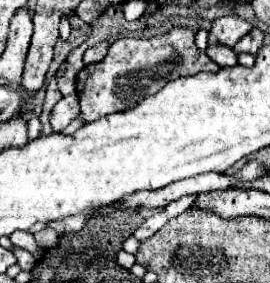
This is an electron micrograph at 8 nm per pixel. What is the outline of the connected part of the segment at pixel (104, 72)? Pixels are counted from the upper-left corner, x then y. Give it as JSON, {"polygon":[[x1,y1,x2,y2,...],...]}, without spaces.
{"polygon":[[172,28,168,34,156,36,152,40,122,36,116,42,112,42,110,48,108,48,106,58,98,64,84,66,78,74,78,78,76,78,76,94,78,94,78,100,80,100,80,120,84,124,88,124,88,122,94,122,94,120,98,120,106,114,114,114,114,112,122,112,126,108,132,108,144,96,156,94,158,90,162,90,168,80,174,80,174,78,180,78,180,76,192,76,196,72,218,72,220,66,216,66,206,56,206,52,198,52,198,48,194,44,194,36,196,36,196,32,190,30,190,28]]}

